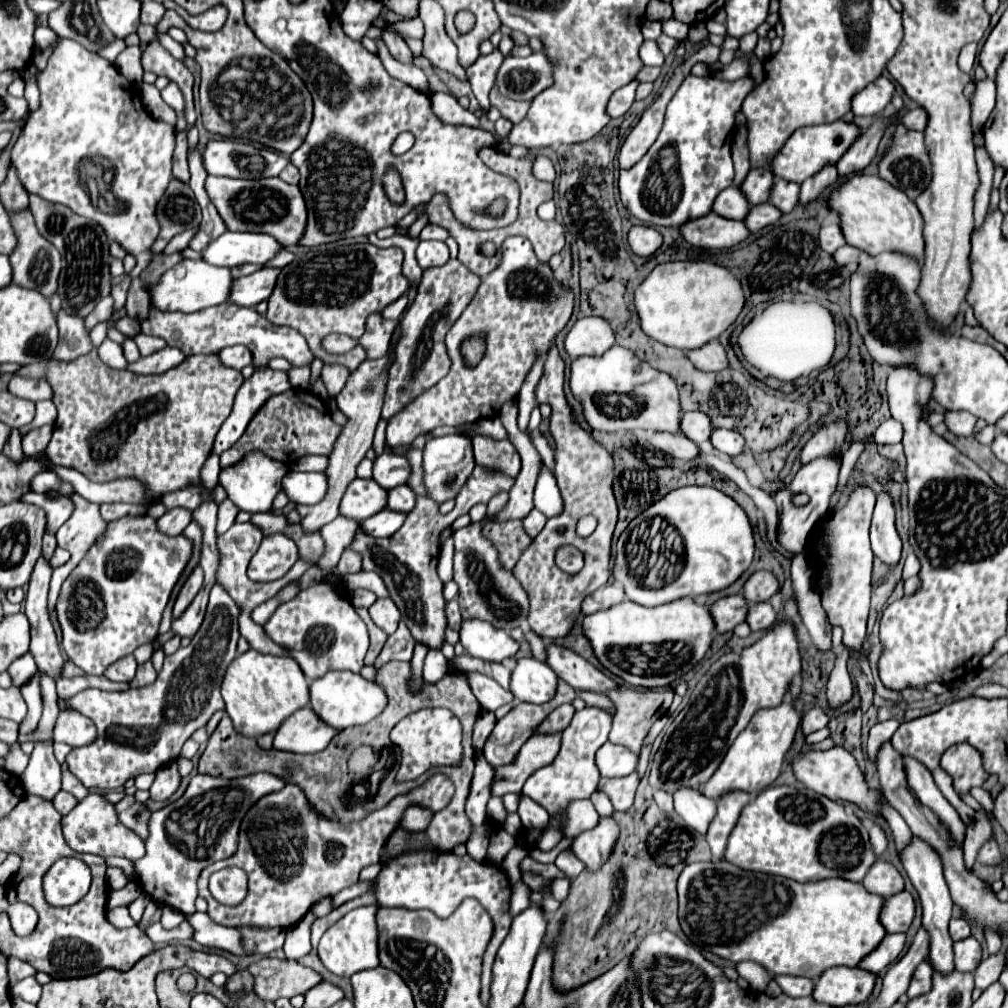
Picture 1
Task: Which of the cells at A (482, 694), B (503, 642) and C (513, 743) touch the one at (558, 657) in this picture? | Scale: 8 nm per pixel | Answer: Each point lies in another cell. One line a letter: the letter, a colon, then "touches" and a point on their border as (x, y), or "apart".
A: apart
B: apart
C: touches (568, 684)

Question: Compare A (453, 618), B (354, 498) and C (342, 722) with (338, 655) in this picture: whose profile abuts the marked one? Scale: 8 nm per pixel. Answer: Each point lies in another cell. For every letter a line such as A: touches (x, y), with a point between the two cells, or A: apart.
A: apart
B: apart
C: touches (335, 670)

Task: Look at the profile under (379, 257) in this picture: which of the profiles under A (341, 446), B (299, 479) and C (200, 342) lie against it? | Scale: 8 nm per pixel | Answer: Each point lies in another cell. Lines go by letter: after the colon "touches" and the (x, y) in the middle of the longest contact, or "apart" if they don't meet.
A: touches (359, 365)
B: apart
C: touches (294, 329)

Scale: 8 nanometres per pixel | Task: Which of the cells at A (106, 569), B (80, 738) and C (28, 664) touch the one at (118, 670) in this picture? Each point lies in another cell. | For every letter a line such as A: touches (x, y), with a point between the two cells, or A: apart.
A: touches (115, 661)
B: apart
C: apart

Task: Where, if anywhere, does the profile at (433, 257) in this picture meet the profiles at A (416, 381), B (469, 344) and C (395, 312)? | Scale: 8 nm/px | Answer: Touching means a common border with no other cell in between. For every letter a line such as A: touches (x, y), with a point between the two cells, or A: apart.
A: touches (436, 266)
B: apart
C: apart

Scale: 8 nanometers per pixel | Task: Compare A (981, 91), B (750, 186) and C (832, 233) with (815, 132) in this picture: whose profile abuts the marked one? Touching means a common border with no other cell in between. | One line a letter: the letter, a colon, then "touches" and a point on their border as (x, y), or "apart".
A: apart
B: touches (771, 171)
C: apart

